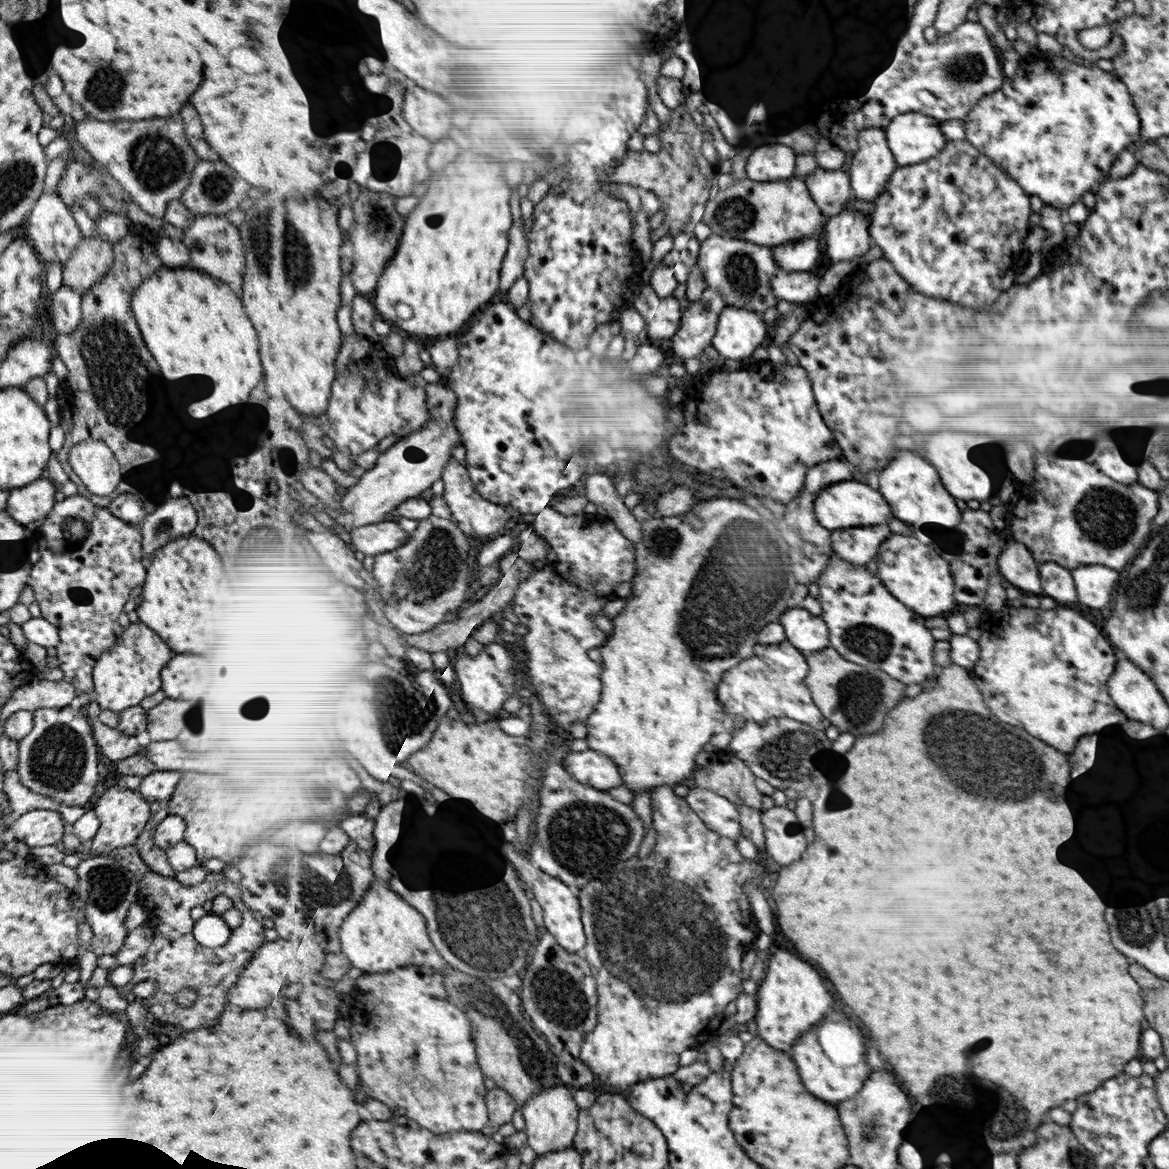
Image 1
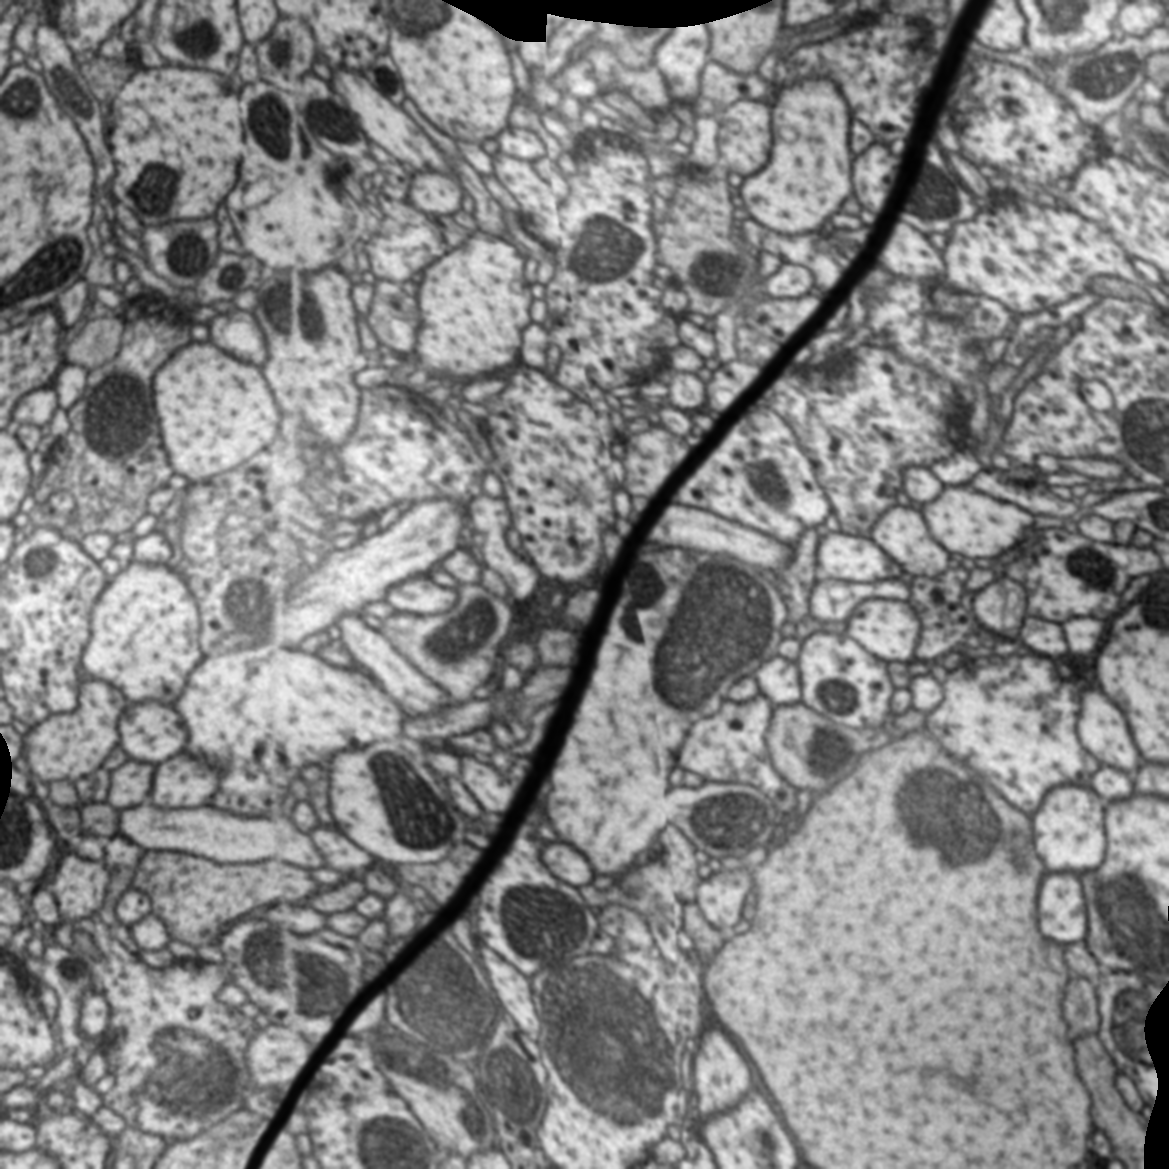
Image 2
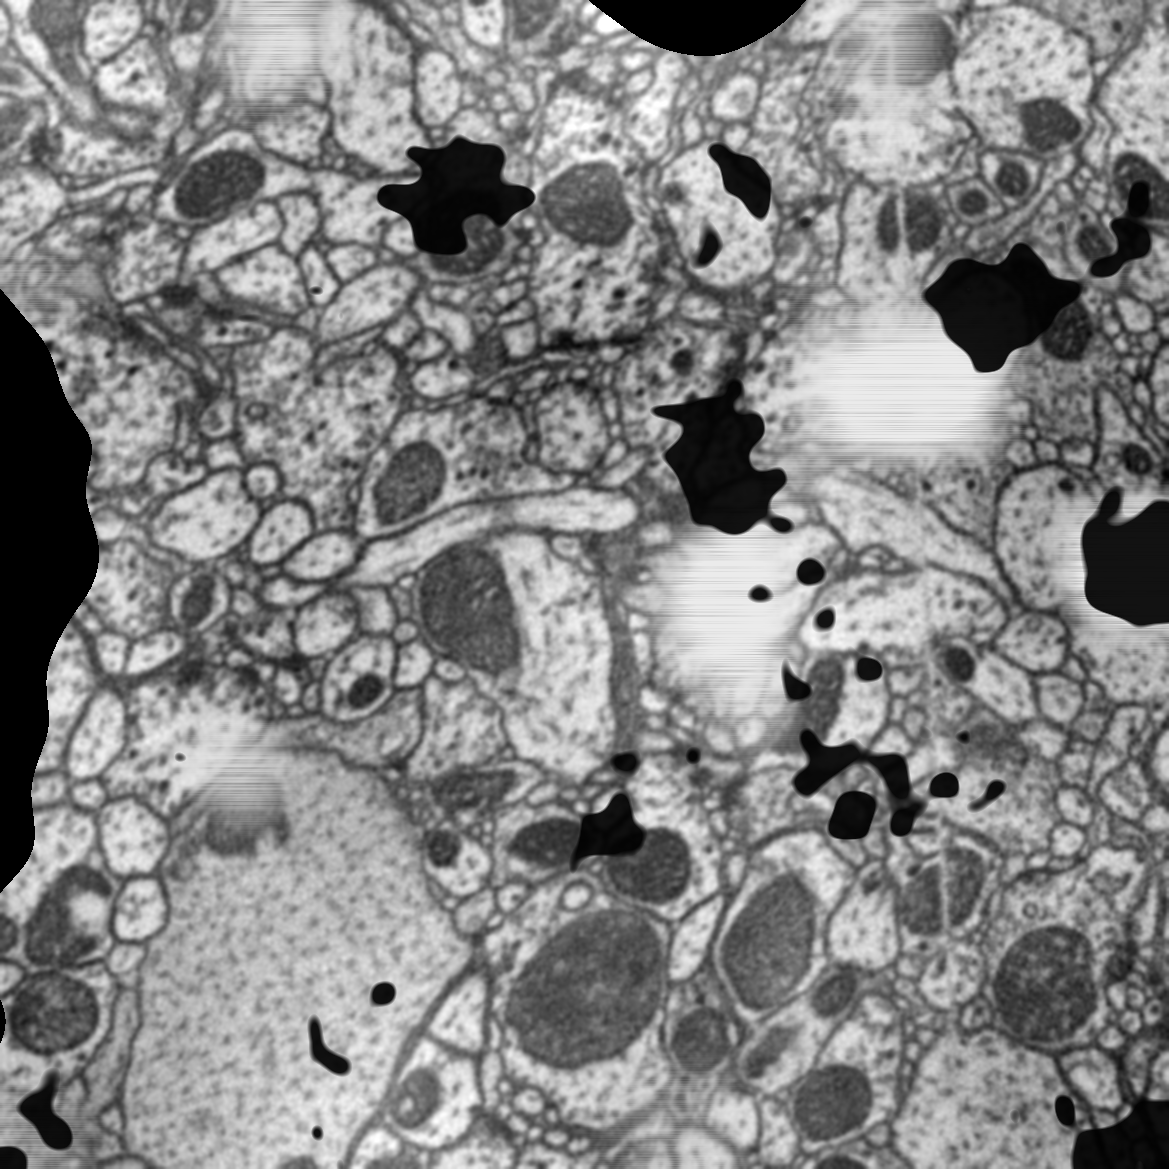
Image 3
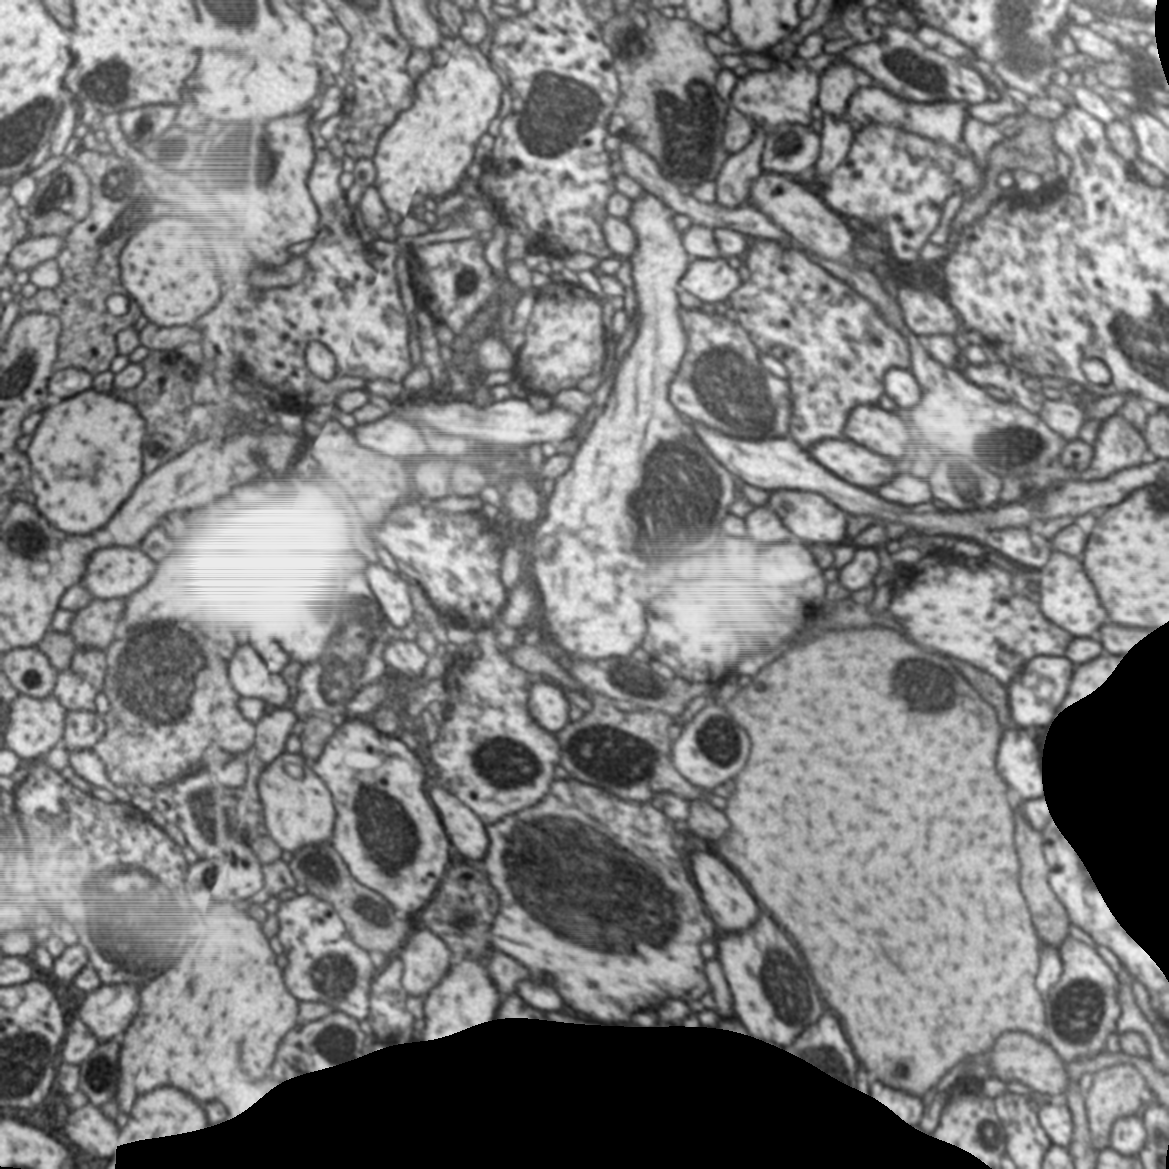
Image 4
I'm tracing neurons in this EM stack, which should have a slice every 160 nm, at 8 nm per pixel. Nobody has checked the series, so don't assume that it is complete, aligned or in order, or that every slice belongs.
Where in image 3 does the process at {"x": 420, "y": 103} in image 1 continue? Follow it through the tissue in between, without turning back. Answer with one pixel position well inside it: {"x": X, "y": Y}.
{"x": 732, "y": 101}

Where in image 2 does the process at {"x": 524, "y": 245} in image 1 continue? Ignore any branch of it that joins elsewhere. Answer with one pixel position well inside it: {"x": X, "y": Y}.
{"x": 537, "y": 341}

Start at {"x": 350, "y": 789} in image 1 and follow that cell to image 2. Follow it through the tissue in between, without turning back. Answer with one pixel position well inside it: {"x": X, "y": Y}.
{"x": 346, "y": 857}

